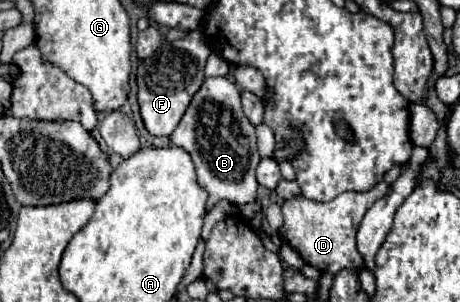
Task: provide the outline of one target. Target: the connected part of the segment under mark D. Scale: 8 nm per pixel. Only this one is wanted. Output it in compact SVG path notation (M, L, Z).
M379 182L369 192L343 192L329 202L307 200L303 194L299 194L291 200L285 200L281 206L285 214L285 224L281 226L279 236L285 238L287 244L299 252L305 264L317 268L319 272L329 272L335 276L343 268L357 270L363 266L363 256L359 254L355 244L357 228L367 208L371 208L375 200L385 196L387 190L389 190L389 184Z

